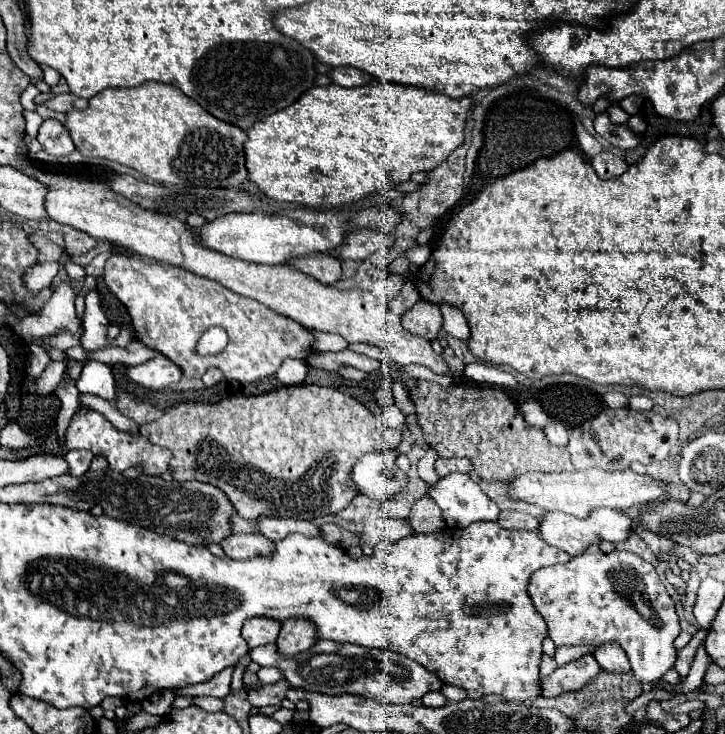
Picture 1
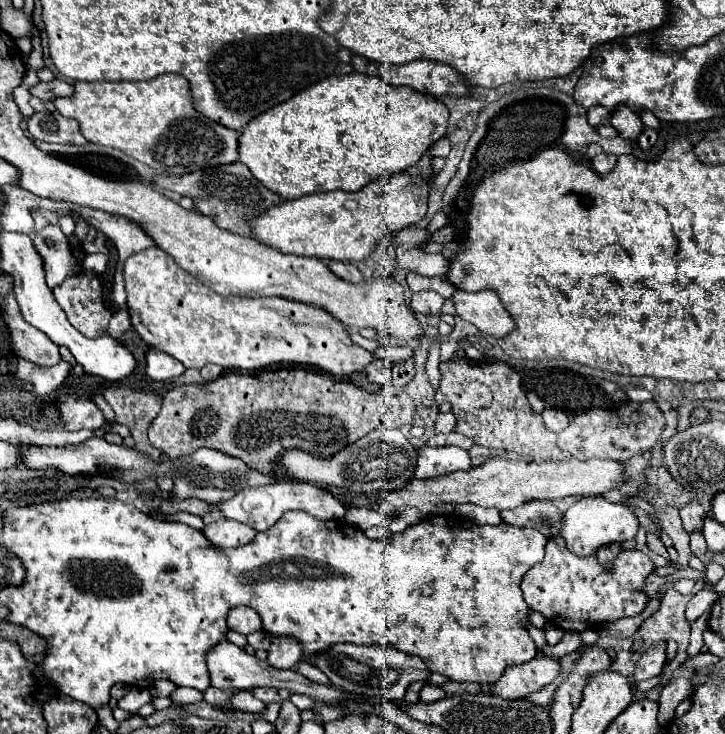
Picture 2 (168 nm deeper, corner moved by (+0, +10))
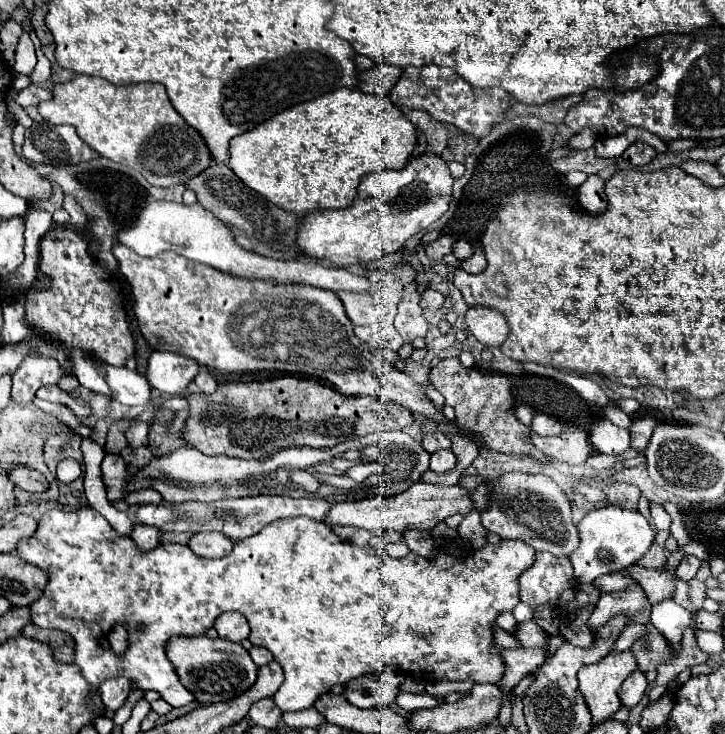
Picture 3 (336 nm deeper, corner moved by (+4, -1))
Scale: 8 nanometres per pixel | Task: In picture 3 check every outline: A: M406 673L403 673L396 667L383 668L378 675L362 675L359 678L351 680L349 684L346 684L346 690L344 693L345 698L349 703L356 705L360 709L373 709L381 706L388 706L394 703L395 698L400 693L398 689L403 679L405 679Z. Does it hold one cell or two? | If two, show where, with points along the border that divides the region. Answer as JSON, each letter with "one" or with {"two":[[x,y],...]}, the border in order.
{"A":"one"}

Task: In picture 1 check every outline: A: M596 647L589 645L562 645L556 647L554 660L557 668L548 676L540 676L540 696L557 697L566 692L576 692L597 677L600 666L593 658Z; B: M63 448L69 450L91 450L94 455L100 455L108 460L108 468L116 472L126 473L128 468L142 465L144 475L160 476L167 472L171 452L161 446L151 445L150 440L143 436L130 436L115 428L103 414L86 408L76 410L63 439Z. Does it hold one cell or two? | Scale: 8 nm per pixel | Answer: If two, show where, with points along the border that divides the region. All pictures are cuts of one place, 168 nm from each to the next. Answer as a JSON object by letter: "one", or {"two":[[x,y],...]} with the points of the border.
{"A":{"two":[[591,655],[581,655],[557,667]]},"B":"one"}

